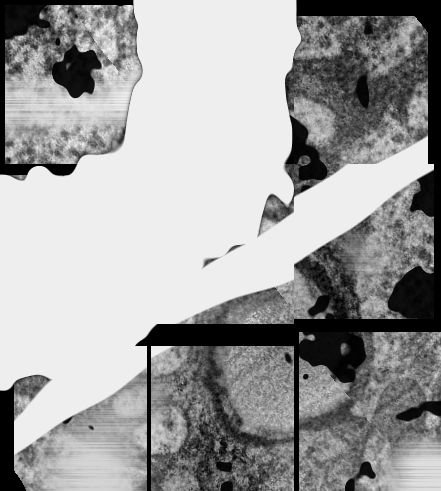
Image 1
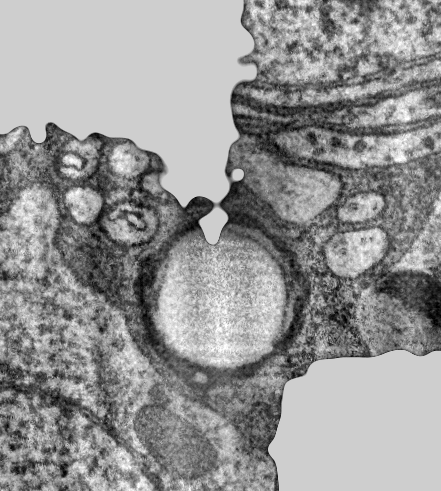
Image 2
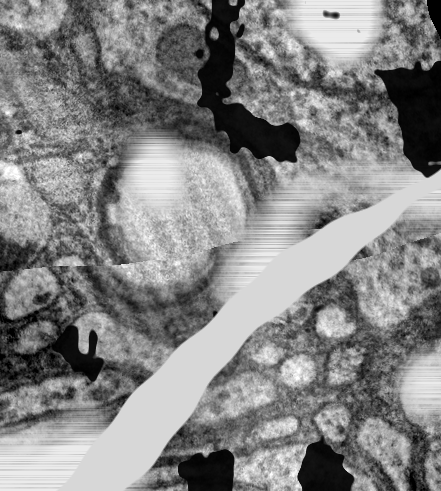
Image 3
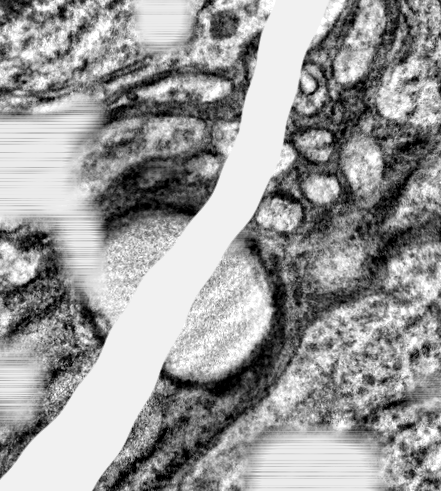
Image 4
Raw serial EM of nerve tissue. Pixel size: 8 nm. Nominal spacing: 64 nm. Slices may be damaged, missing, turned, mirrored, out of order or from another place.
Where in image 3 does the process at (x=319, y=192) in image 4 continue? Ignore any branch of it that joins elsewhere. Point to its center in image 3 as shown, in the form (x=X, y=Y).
(x=332, y=320)

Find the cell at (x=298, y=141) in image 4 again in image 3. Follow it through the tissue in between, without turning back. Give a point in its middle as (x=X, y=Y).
(x=340, y=373)

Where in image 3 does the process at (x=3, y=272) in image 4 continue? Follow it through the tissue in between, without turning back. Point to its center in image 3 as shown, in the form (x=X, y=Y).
(x=34, y=287)

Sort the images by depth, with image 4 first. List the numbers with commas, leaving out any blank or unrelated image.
4, 1, 2, 3

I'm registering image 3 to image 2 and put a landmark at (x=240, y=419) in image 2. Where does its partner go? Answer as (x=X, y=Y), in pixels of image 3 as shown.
(x=141, y=96)

